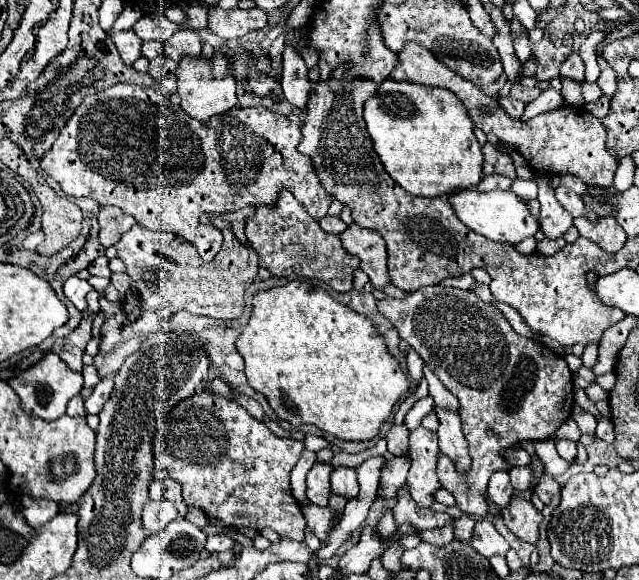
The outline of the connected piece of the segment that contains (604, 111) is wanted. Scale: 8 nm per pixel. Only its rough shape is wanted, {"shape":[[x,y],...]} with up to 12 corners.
{"shape":[[600,97],[596,103],[586,105],[586,111],[604,119],[608,115],[608,97]]}

